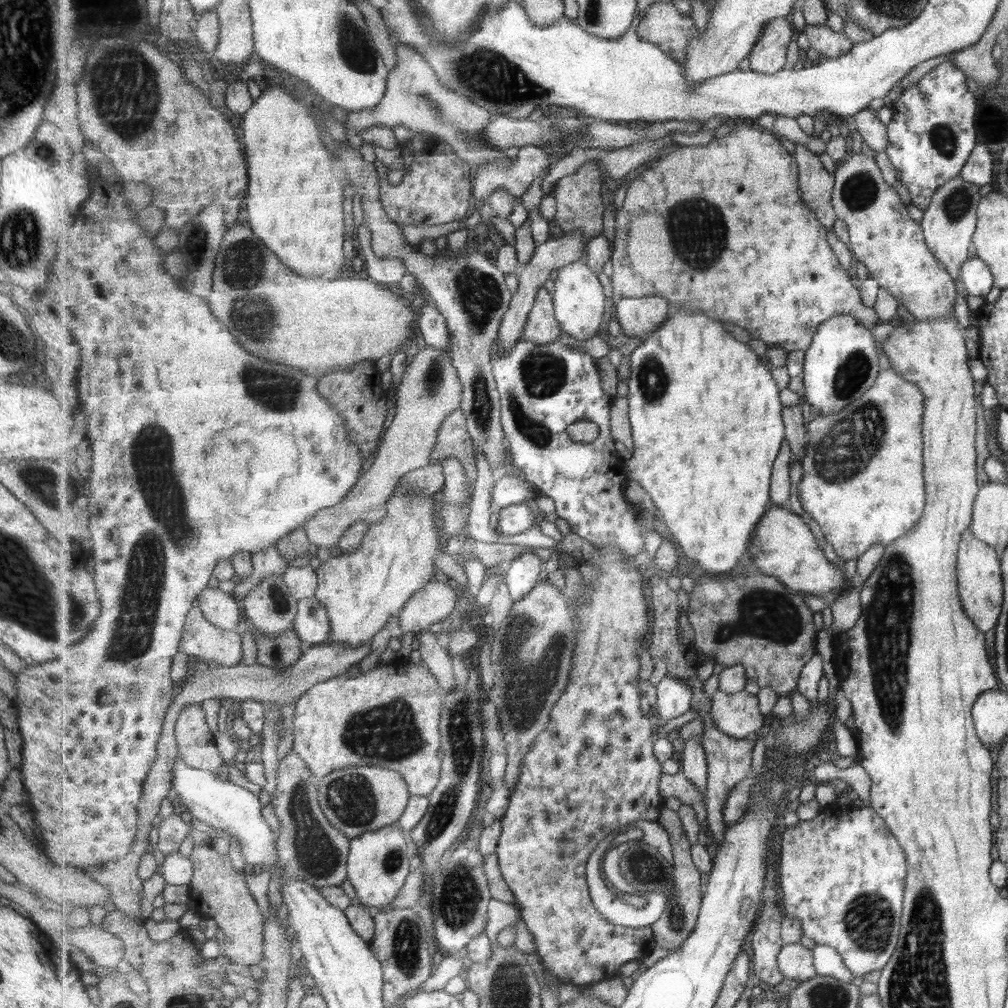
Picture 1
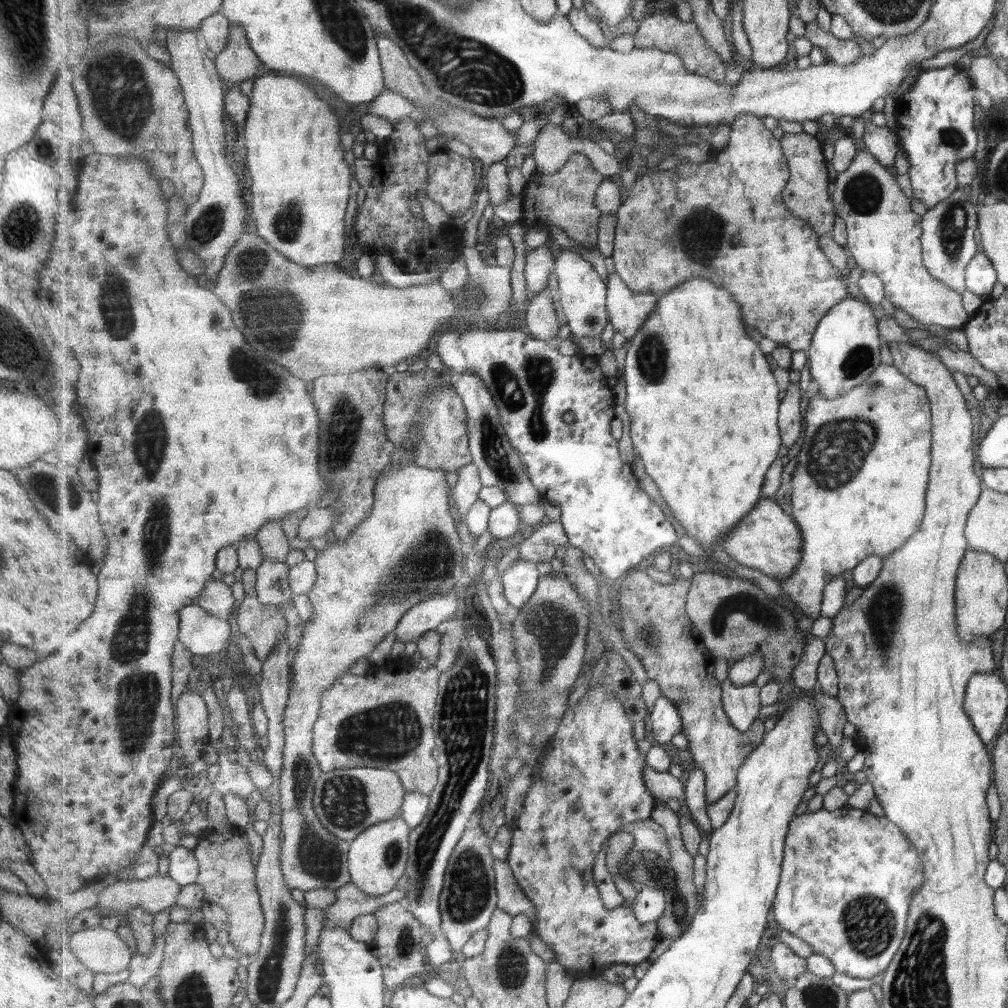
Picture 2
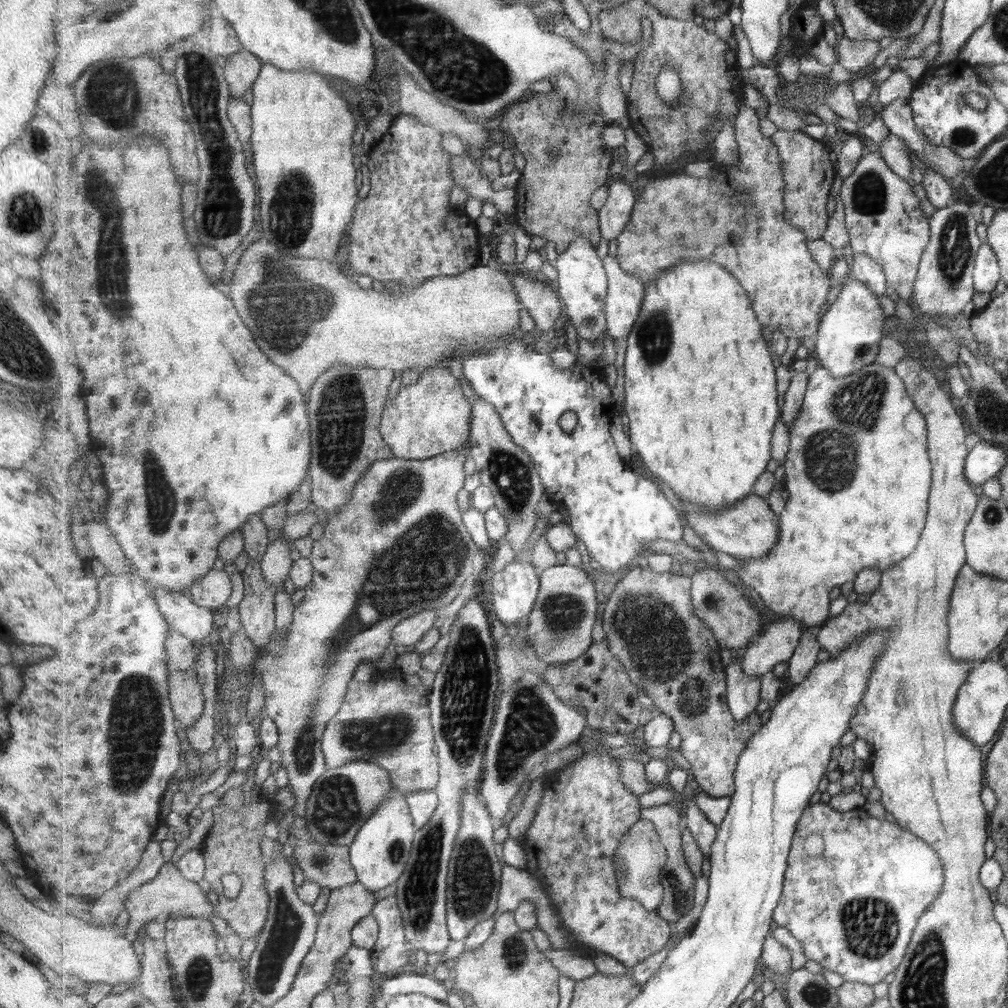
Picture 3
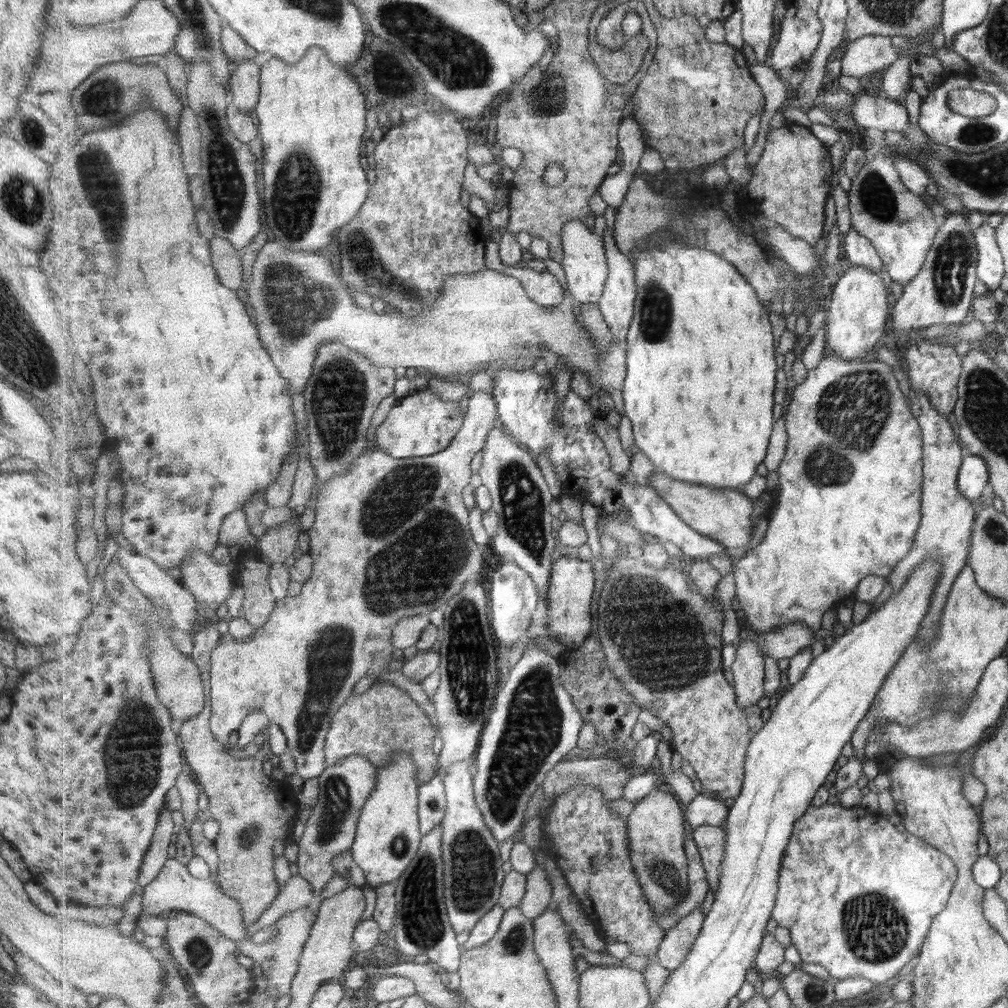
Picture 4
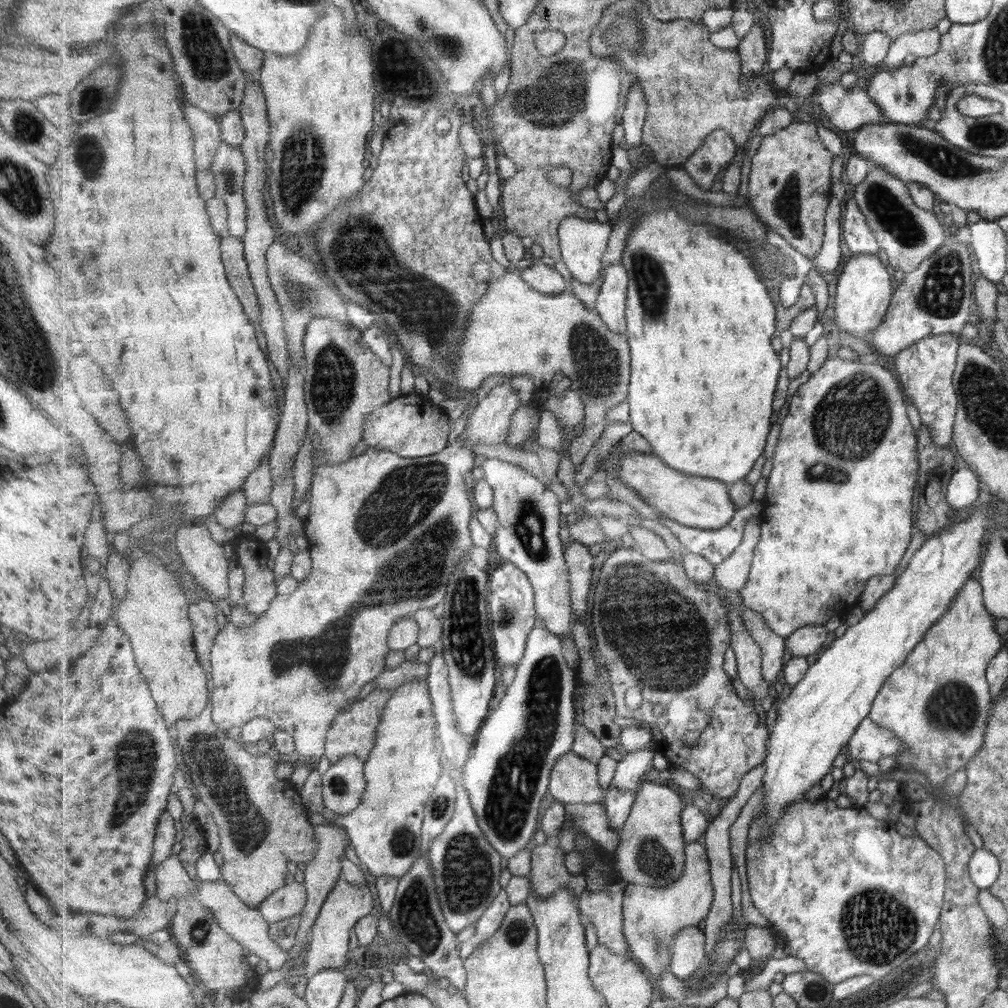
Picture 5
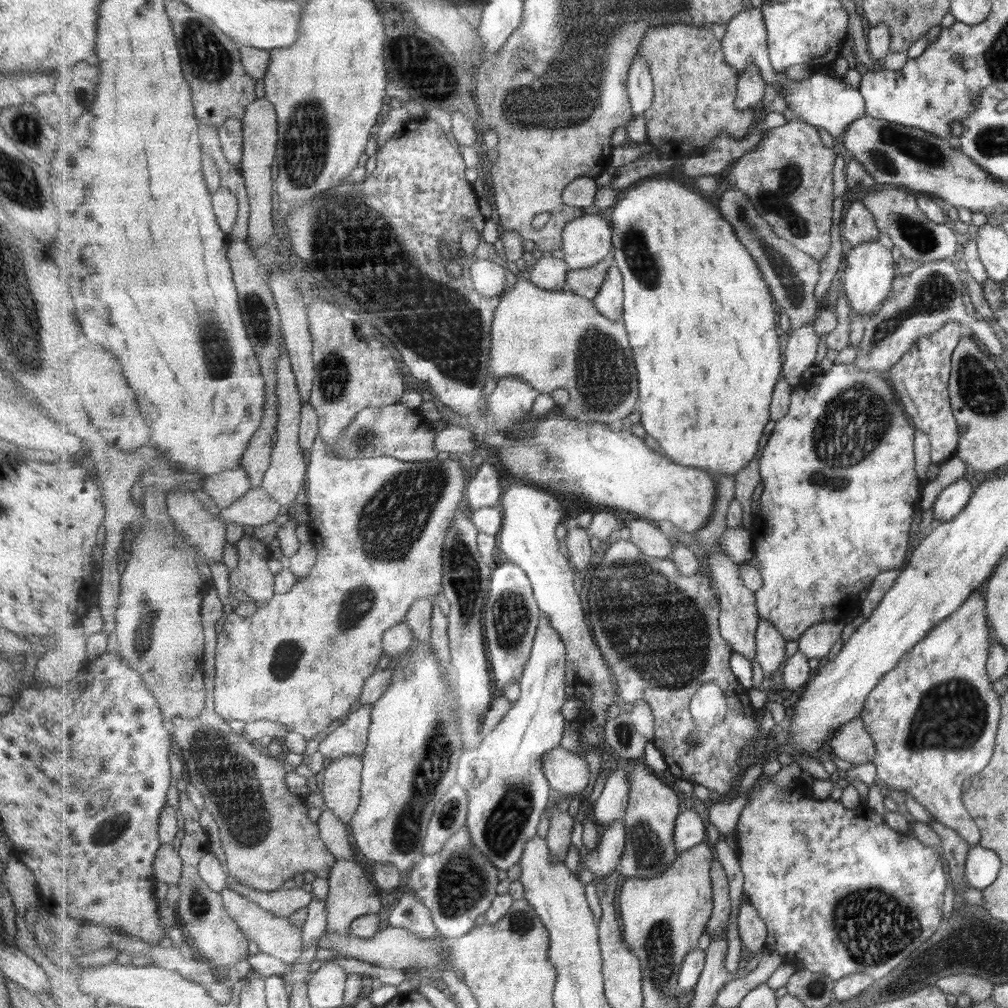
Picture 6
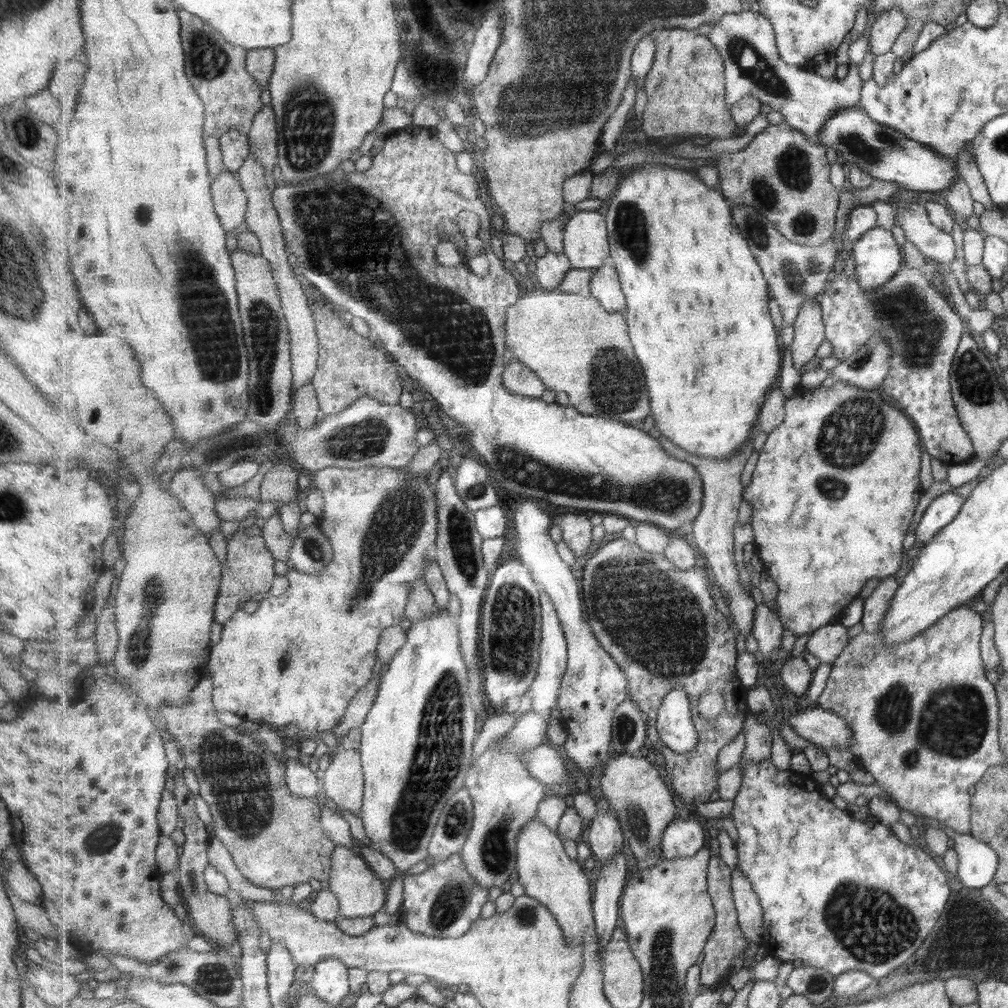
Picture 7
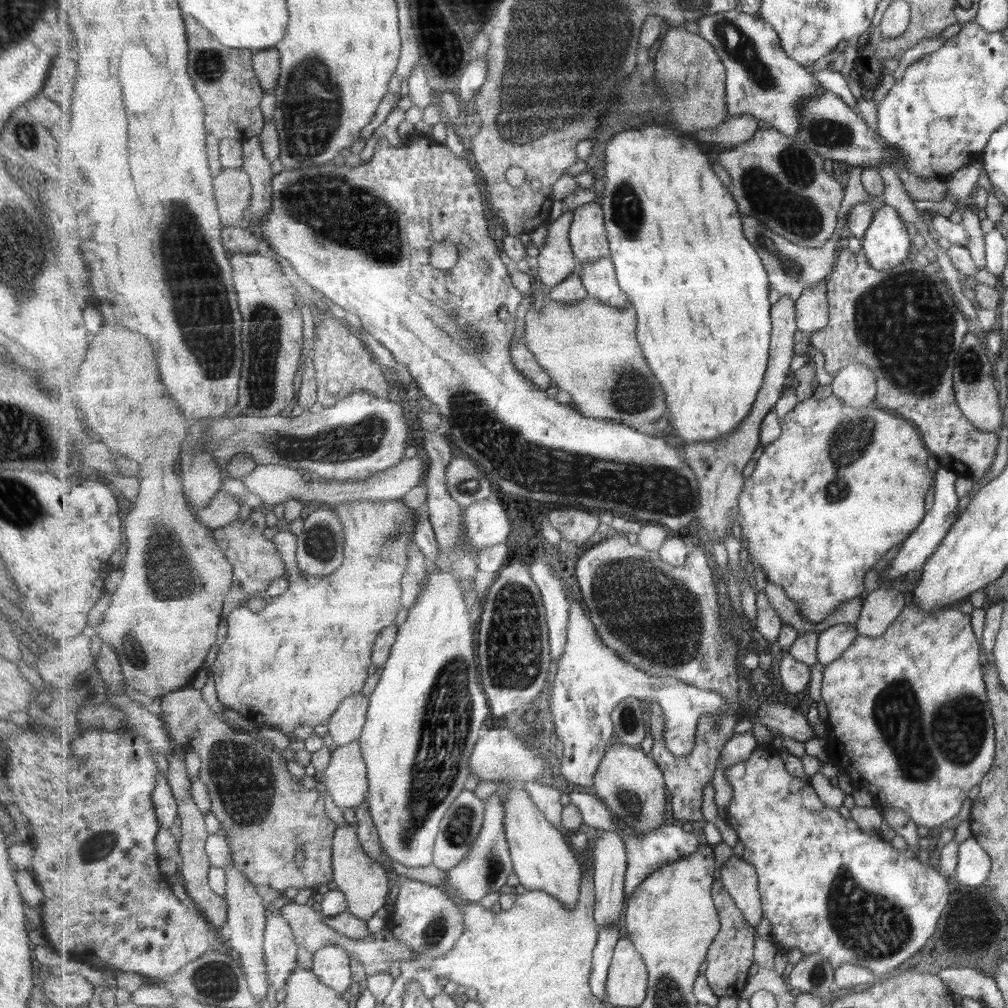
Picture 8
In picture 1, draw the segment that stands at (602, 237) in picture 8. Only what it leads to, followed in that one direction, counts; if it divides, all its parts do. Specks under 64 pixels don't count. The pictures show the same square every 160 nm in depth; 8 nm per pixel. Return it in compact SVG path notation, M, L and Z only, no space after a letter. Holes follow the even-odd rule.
M584 260L572 262L558 270L553 296L557 320L564 332L574 339L589 340L589 338L597 336L597 332L604 328L607 295L606 292L603 292L603 286L601 286L597 274L593 274Z

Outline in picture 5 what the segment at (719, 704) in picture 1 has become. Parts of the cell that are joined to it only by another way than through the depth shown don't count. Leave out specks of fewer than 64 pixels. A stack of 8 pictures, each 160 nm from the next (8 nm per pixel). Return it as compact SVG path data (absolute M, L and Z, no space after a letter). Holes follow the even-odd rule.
M737 606L729 607L729 620L732 628L731 648L736 653L741 683L759 700L772 695L771 684L765 681L763 673L764 652L761 646L741 622L741 610Z

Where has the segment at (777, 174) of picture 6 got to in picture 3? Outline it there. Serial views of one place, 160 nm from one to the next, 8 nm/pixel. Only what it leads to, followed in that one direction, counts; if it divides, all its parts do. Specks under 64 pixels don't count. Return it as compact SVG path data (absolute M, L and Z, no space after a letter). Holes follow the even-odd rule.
M781 129L773 134L772 140L777 144L777 148L780 148L785 181L787 181L784 199L785 219L803 230L809 239L823 239L830 219L825 206L831 194L831 186L835 182L835 166L831 164L831 156L827 154L826 144L808 136L805 131Z

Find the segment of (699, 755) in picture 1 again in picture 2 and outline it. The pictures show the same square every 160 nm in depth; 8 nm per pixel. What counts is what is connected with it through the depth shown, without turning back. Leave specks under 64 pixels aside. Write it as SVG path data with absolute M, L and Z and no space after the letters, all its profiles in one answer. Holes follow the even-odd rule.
M692 763L692 768L686 782L686 804L690 817L695 819L703 832L713 830L706 799L706 777L697 763Z

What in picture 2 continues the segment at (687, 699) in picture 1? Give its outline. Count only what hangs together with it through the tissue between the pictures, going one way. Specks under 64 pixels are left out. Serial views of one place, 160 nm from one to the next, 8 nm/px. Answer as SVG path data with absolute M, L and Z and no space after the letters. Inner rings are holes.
M662 695L649 714L654 740L659 745L669 746L671 738L682 732L683 719L676 704Z

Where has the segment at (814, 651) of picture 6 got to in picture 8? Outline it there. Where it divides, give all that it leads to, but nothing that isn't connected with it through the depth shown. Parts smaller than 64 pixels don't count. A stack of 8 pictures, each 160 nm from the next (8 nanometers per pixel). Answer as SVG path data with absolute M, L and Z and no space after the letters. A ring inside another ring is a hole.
M839 624L825 630L819 636L819 662L827 666L842 658L855 636L854 624Z

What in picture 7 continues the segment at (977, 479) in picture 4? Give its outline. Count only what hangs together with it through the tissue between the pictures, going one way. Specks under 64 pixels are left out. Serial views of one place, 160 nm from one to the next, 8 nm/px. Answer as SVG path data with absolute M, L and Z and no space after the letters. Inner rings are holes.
M955 491L935 497L923 512L915 528L915 544L922 546L929 542L929 538L956 517L963 501Z

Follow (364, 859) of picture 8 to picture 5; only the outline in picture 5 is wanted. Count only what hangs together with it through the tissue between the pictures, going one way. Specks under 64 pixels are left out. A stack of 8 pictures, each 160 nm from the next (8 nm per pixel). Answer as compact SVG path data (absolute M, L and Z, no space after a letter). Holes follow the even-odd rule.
M344 876L337 881L333 887L332 893L329 894L325 905L322 906L320 915L314 926L313 938L309 943L309 956L306 960L306 969L304 976L309 980L315 974L327 969L343 969L350 963L353 955L351 951L351 938L356 924L373 912L375 900L373 900L373 892L369 890L367 885L352 885Z

